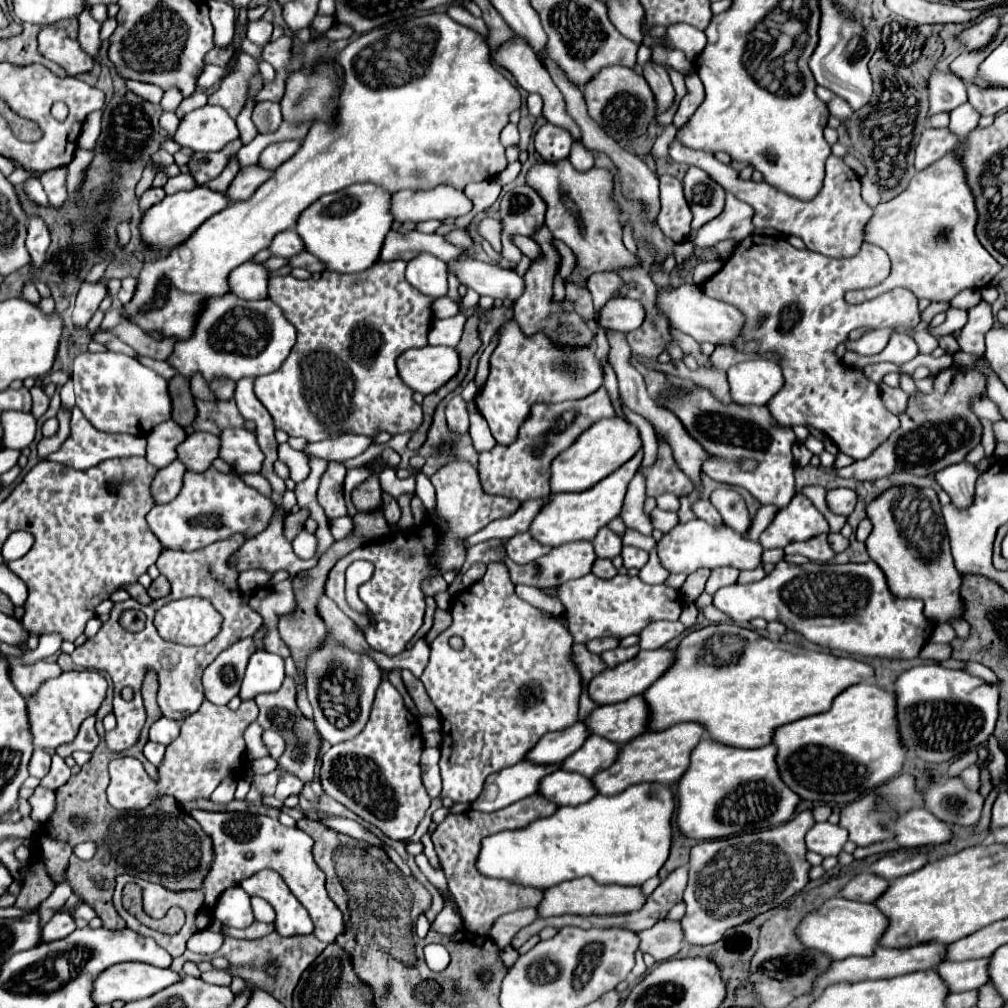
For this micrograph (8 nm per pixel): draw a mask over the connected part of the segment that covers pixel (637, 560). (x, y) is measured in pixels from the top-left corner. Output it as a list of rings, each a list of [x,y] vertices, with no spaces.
[[[623,547],[621,557],[623,557],[625,569],[633,569],[633,567],[641,569],[649,561],[649,553],[643,549],[637,549],[637,547]]]

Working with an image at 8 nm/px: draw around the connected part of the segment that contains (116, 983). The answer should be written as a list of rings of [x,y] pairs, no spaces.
[[[119,963],[97,977],[93,997],[97,999],[97,1005],[113,1003],[115,999],[137,1001],[179,981],[181,975],[171,969],[161,969],[149,963]]]

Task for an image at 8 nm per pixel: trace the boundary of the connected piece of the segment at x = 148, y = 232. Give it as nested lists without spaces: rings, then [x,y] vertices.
[[[195,187],[191,191],[181,191],[181,193],[165,197],[161,203],[153,205],[151,211],[145,211],[139,231],[141,231],[141,237],[147,243],[147,247],[171,249],[171,247],[177,247],[179,243],[183,243],[185,239],[189,239],[189,235],[193,235],[193,231],[201,223],[205,223],[205,219],[223,211],[227,205],[231,205],[231,199],[227,197],[227,193],[219,193],[209,187]]]

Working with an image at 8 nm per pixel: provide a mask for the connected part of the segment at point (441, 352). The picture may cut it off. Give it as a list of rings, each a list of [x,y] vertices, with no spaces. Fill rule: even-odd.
[[[421,347],[409,349],[397,359],[401,379],[423,395],[443,387],[459,371],[459,353],[455,347]]]

